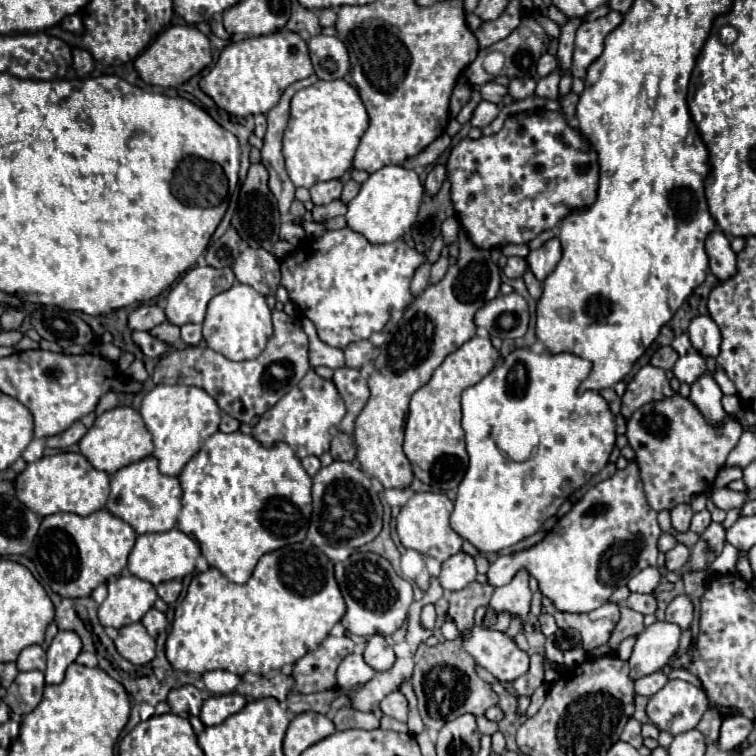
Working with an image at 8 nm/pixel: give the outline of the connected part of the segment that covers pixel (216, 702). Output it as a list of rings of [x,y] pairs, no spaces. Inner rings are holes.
[[[229,693],[229,695],[213,695],[209,697],[203,707],[201,707],[201,715],[199,719],[203,721],[203,725],[211,727],[211,725],[221,725],[229,715],[235,715],[237,711],[241,711],[247,705],[247,699],[239,693]]]

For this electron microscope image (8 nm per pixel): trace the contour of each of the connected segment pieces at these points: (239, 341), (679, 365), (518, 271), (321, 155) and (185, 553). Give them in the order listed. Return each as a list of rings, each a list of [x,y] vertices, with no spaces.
[[[235,283],[231,289],[215,295],[209,301],[207,315],[203,321],[203,337],[207,347],[225,355],[231,361],[247,361],[255,359],[263,353],[267,339],[273,333],[271,325],[271,309],[265,303],[265,297],[257,293],[253,287]]]
[[[689,351],[687,355],[679,357],[679,361],[673,367],[673,373],[681,383],[693,385],[701,375],[705,375],[705,357],[697,351]]]
[[[509,257],[507,265],[503,267],[503,273],[509,279],[515,279],[515,277],[521,277],[525,269],[527,269],[527,261],[525,259],[521,259],[521,257]]]
[[[343,79],[317,81],[291,99],[291,117],[283,135],[283,157],[295,187],[309,189],[319,181],[343,177],[351,169],[355,149],[369,125],[359,93]]]
[[[171,529],[165,533],[145,533],[137,537],[137,543],[129,555],[129,565],[127,569],[139,577],[145,579],[153,585],[173,581],[173,579],[183,579],[185,575],[191,575],[195,571],[195,561],[199,557],[199,543],[179,529]]]

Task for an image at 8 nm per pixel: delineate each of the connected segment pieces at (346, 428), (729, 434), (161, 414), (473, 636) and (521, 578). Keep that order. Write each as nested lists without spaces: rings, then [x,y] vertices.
[[[349,367],[337,369],[333,375],[333,383],[337,387],[337,391],[341,393],[345,407],[347,407],[347,415],[343,417],[339,429],[347,435],[353,435],[353,425],[357,415],[363,411],[367,397],[369,397],[369,389],[367,389],[367,381],[361,377],[359,371],[353,371]]]
[[[681,395],[639,407],[627,421],[627,439],[635,451],[649,505],[655,511],[673,509],[679,503],[689,503],[697,493],[711,491],[717,471],[725,465],[725,459],[737,445],[741,433],[743,429],[735,419],[729,419],[721,431],[709,427],[693,403]]]
[[[157,385],[153,387],[141,401],[139,409],[149,433],[153,435],[153,457],[159,461],[159,469],[163,475],[179,475],[185,463],[199,451],[201,443],[217,433],[221,411],[211,395],[201,391],[199,387],[185,385]]]
[[[475,625],[461,633],[463,649],[497,681],[513,681],[529,669],[529,655],[503,631]]]
[[[519,569],[511,583],[495,589],[495,593],[493,593],[491,601],[489,601],[489,607],[495,613],[509,611],[511,615],[517,615],[517,617],[525,619],[527,613],[529,613],[529,603],[531,603],[529,571],[527,569]]]

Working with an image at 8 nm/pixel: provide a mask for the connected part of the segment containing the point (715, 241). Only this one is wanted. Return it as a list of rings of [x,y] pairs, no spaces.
[[[715,229],[715,231],[707,237],[705,249],[707,249],[707,255],[709,255],[711,271],[717,275],[719,281],[729,279],[729,275],[735,275],[737,255],[735,255],[735,251],[731,249],[729,237],[727,237],[721,229]]]

